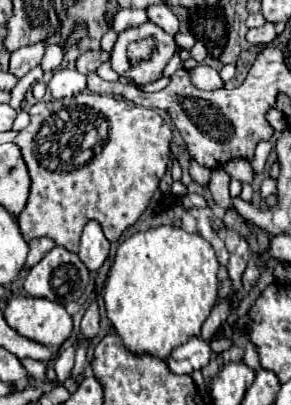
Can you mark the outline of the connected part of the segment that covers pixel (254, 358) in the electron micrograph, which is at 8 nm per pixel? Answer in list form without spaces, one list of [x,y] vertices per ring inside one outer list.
[[[246,342],[246,344],[244,344],[244,348],[246,348],[244,362],[246,362],[250,368],[254,368],[254,370],[258,372],[258,370],[260,370],[260,362],[258,362],[258,352],[256,352],[254,344],[252,344],[252,342]]]

